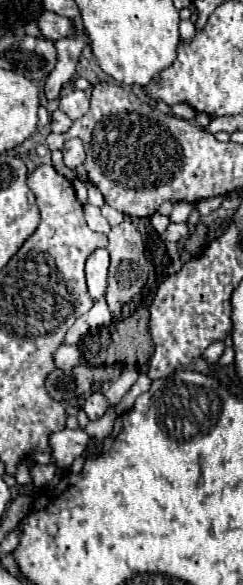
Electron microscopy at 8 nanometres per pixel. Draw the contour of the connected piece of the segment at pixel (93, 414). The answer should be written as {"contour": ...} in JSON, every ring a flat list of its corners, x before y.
{"contour":[[95,392,95,394,91,394,91,396,85,400,83,408,85,408,89,420,99,420,99,418,107,412,109,402,107,402,107,398,105,398,101,392]]}

